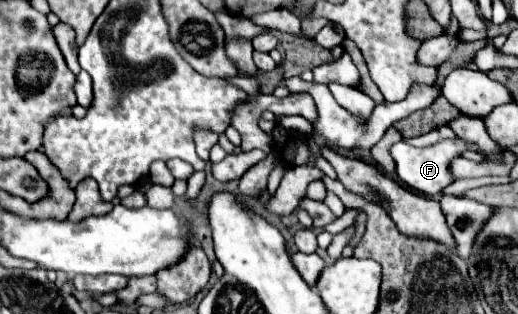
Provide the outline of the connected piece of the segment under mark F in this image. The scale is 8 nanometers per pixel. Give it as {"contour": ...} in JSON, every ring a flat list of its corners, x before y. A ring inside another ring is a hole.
{"contour":[[454,138,454,140,440,140,436,142,434,146,426,146,426,148,414,148,410,144,406,144,404,140,396,142,392,148,390,148,390,156,396,164,396,174,400,178,402,184,406,184,408,188,416,190,416,192,422,192,426,196,436,196,440,194,446,186,450,186,454,182,454,176,450,174,450,162,454,158,460,158,462,152,466,150,472,150,472,152,478,152,486,158,494,158,498,160,500,154,484,154,478,146,474,146,472,142,468,140,462,140,462,138]]}

